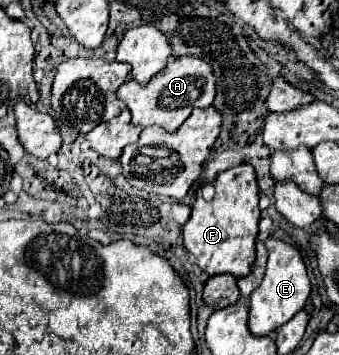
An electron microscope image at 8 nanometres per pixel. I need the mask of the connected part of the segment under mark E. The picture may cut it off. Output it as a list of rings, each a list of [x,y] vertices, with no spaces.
[[[267,239],[265,245],[269,251],[267,271],[263,283],[249,297],[249,331],[255,337],[267,337],[271,331],[287,323],[299,309],[305,307],[305,301],[309,299],[311,293],[311,283],[299,249],[295,245],[275,239]]]

